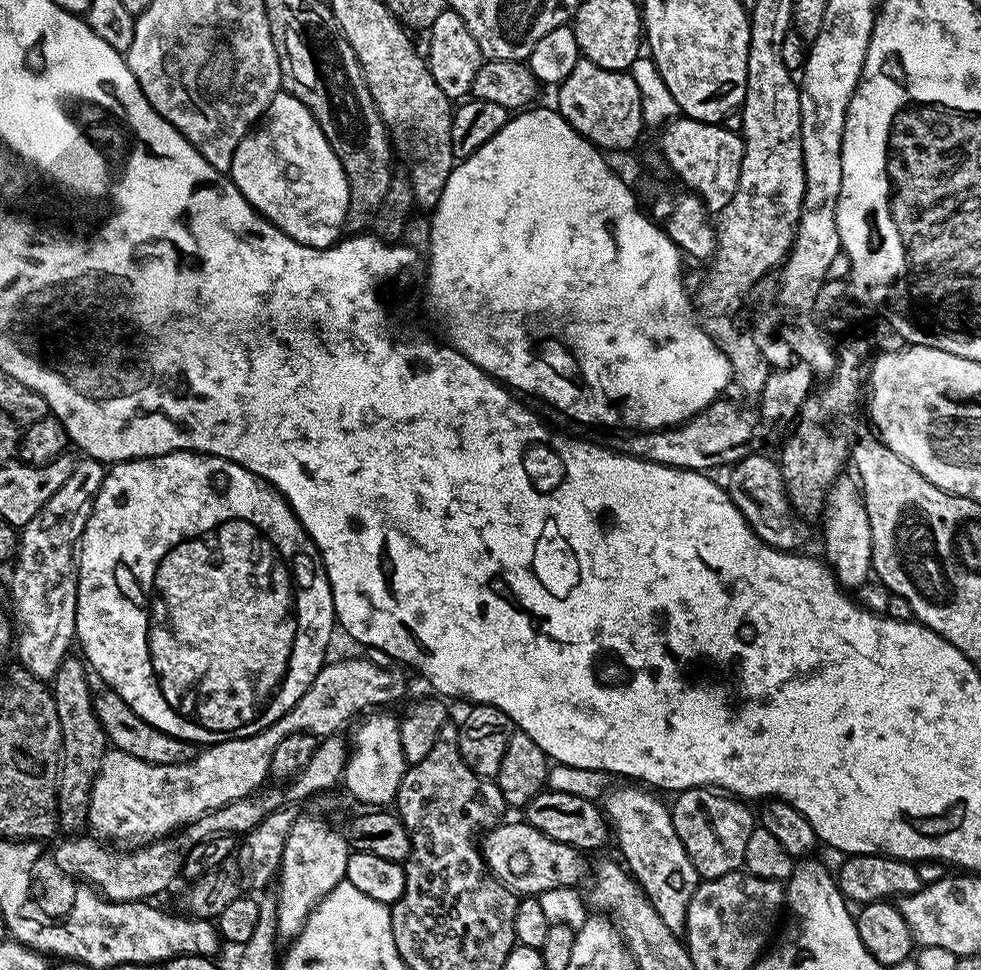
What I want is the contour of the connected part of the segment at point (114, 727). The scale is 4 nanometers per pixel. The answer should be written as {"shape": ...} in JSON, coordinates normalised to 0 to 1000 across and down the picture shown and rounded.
{"shape":[[[91,692],[89,699],[94,715],[94,731],[98,734],[98,740],[106,751],[106,758],[117,774],[127,775],[145,786],[154,788],[191,788],[200,782],[201,768],[191,763],[177,761],[157,748],[153,748],[153,744],[141,740],[141,736],[137,736],[137,732],[133,732],[133,728],[128,728],[128,724],[123,718],[100,694]]]}

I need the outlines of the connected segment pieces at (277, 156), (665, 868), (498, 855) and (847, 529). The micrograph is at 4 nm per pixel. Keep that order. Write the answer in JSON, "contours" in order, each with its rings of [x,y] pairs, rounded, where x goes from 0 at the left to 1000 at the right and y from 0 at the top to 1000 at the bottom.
{"contours":[[[[286,94],[275,105],[263,131],[254,136],[243,146],[243,155],[239,155],[234,184],[241,189],[241,195],[257,209],[265,222],[277,231],[282,231],[296,245],[305,252],[317,256],[337,256],[348,246],[355,226],[355,193],[353,179],[324,126],[295,95]]],[[[625,811],[614,825],[614,836],[626,859],[626,870],[628,866],[633,880],[636,881],[635,890],[639,898],[647,905],[655,923],[660,924],[667,934],[671,946],[675,946],[679,959],[696,962],[703,926],[707,926],[716,904],[712,897],[707,897],[703,880],[699,880],[699,872],[695,872],[687,856],[682,830],[676,829],[671,822],[664,821],[669,819],[655,811],[640,811],[644,812]]],[[[511,847],[496,859],[497,862],[491,866],[491,881],[494,891],[497,892],[497,898],[510,907],[521,920],[529,922],[531,925],[549,925],[551,920],[557,918],[565,918],[566,915],[587,915],[590,907],[595,902],[600,902],[601,891],[597,888],[596,879],[590,874],[582,874],[573,868],[565,868],[565,864],[557,864],[557,860],[552,860],[546,854],[542,854],[536,847],[530,849],[518,849],[519,847]]],[[[857,489],[847,499],[838,527],[840,536],[840,570],[839,576],[848,588],[848,593],[861,607],[877,606],[884,600],[889,588],[889,552],[887,551],[887,534],[883,530],[883,522],[874,496],[863,489]]]]}

